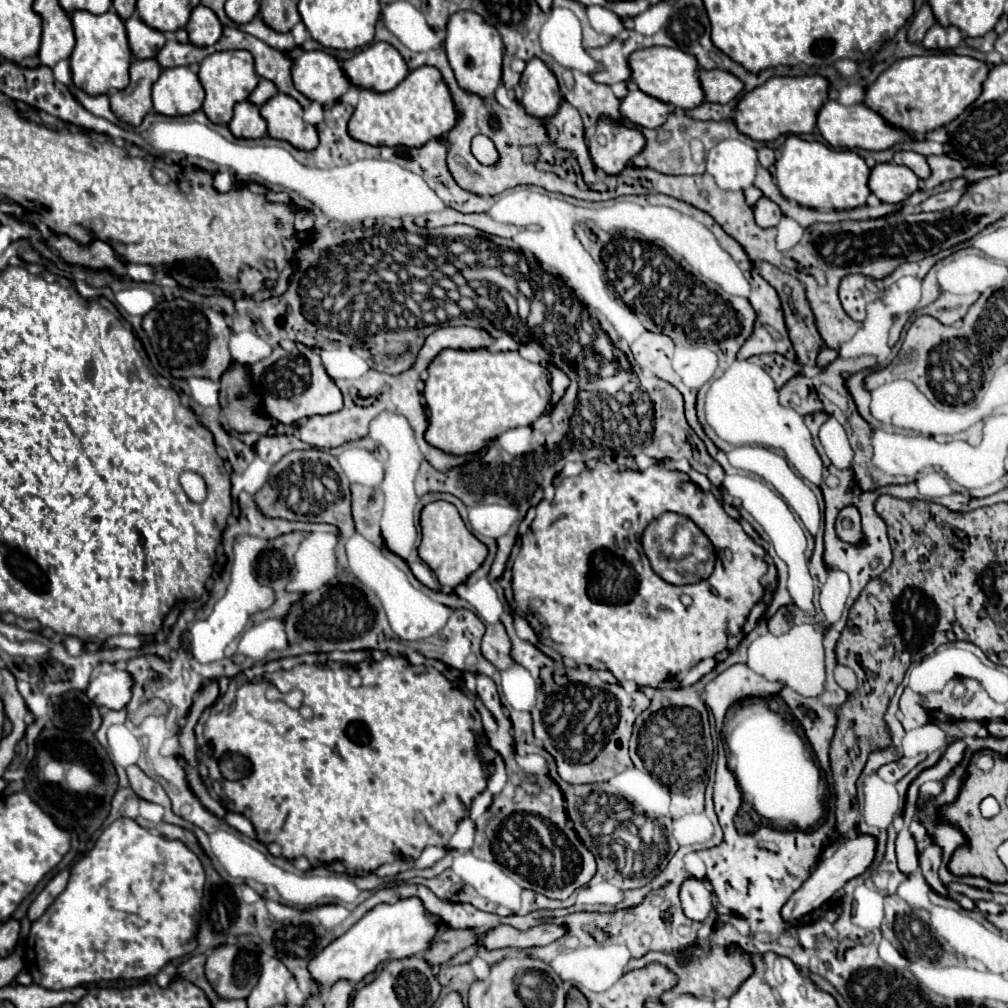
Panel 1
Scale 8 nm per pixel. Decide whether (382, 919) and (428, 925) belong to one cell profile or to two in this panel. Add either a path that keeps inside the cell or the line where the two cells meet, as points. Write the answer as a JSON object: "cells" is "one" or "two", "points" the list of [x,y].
{"cells":"one","points":[[405,920]]}

